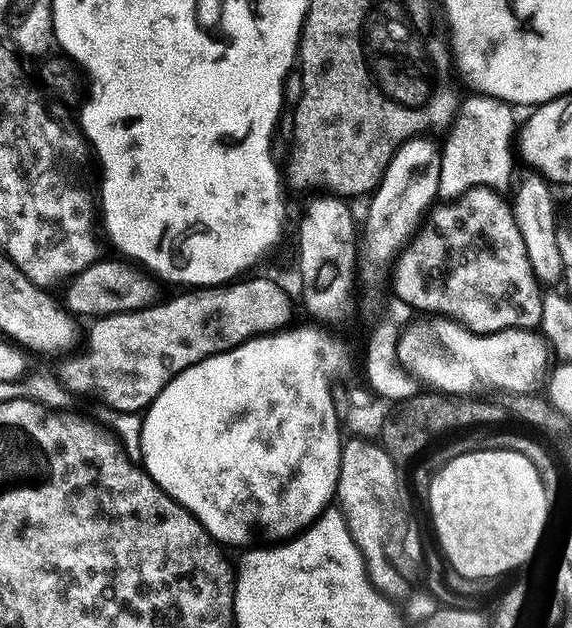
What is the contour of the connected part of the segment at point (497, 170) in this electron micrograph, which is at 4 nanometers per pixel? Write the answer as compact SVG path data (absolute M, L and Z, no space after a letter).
M478 93L468 94L468 98L460 102L456 110L456 116L448 128L447 141L441 149L442 165L439 178L439 192L442 198L455 198L463 194L471 187L490 187L492 190L503 191L511 179L513 171L513 157L509 149L509 143L513 141L517 119L513 117L514 108L504 102L503 99L494 98L492 95Z

